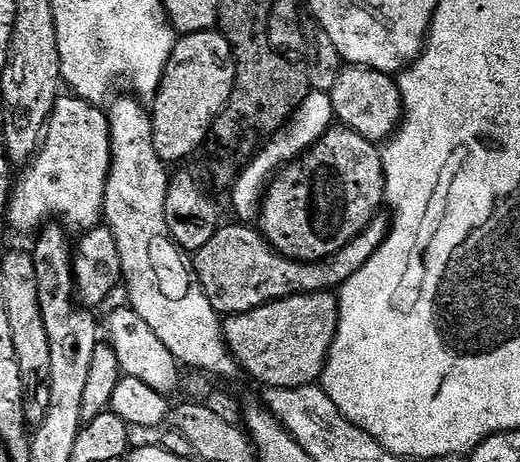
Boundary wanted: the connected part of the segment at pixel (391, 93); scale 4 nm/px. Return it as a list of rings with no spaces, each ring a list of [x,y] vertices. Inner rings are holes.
[[[343,66],[336,85],[328,92],[334,106],[334,118],[341,126],[351,127],[360,137],[378,145],[397,132],[404,114],[402,94],[395,76],[370,67]]]

